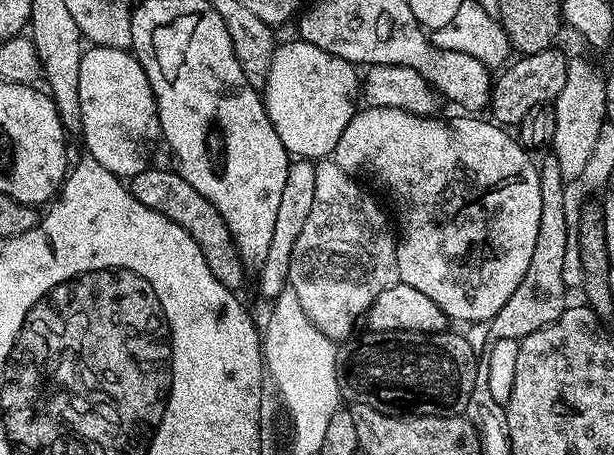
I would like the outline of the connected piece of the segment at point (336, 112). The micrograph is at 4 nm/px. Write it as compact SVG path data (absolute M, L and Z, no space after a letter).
M301 39L293 40L286 41L283 45L281 42L272 55L272 67L266 76L264 90L266 114L272 127L276 127L276 135L280 135L280 143L284 143L287 153L298 159L326 159L333 154L340 135L344 135L344 127L348 127L348 123L354 118L354 100L359 100L360 97L360 73L353 64L320 47L312 47L312 43Z

